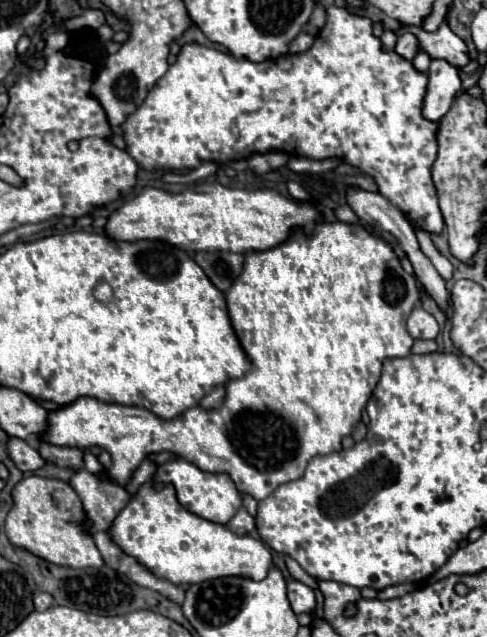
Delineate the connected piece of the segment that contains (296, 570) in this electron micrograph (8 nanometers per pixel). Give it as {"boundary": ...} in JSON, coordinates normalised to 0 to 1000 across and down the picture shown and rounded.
{"boundary":[[[583,873],[583,882],[587,882],[587,892],[591,892],[591,898],[595,898],[595,904],[600,907],[608,907],[608,911],[616,911],[616,914],[624,914],[624,917],[632,917],[637,923],[649,923],[649,914],[645,914],[645,907],[637,907],[624,895],[620,895],[620,889],[604,879],[604,876],[595,876],[595,873]]]}

